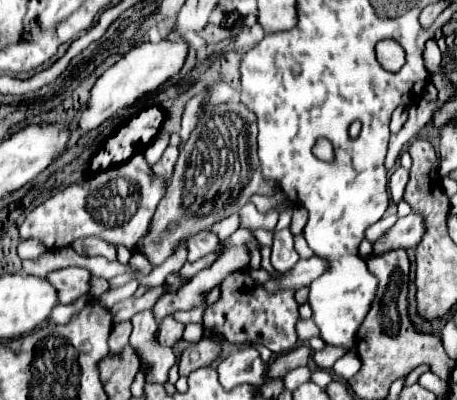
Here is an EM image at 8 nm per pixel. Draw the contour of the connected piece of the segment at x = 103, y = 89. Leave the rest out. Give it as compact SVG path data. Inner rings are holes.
M165 37L159 43L151 43L151 41L137 43L127 55L123 55L113 67L109 67L97 79L95 87L91 89L87 109L77 115L79 129L83 133L87 133L89 129L93 129L93 127L101 125L105 119L109 119L115 111L129 107L137 99L141 99L143 95L149 95L155 89L159 89L165 81L169 81L175 73L179 73L185 57L187 57L187 43L185 41L175 41L171 37Z

